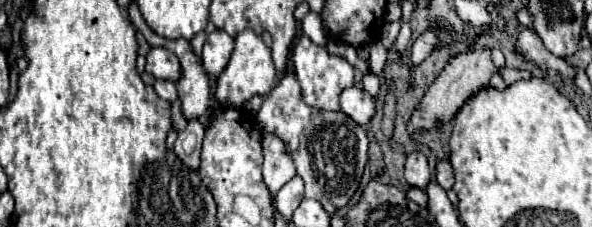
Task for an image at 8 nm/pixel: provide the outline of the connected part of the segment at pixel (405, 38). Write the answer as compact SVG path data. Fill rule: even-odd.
M405 24L401 25L401 29L395 41L395 45L397 51L403 58L408 56L407 48L411 43L411 35L412 33L410 27L406 27Z

